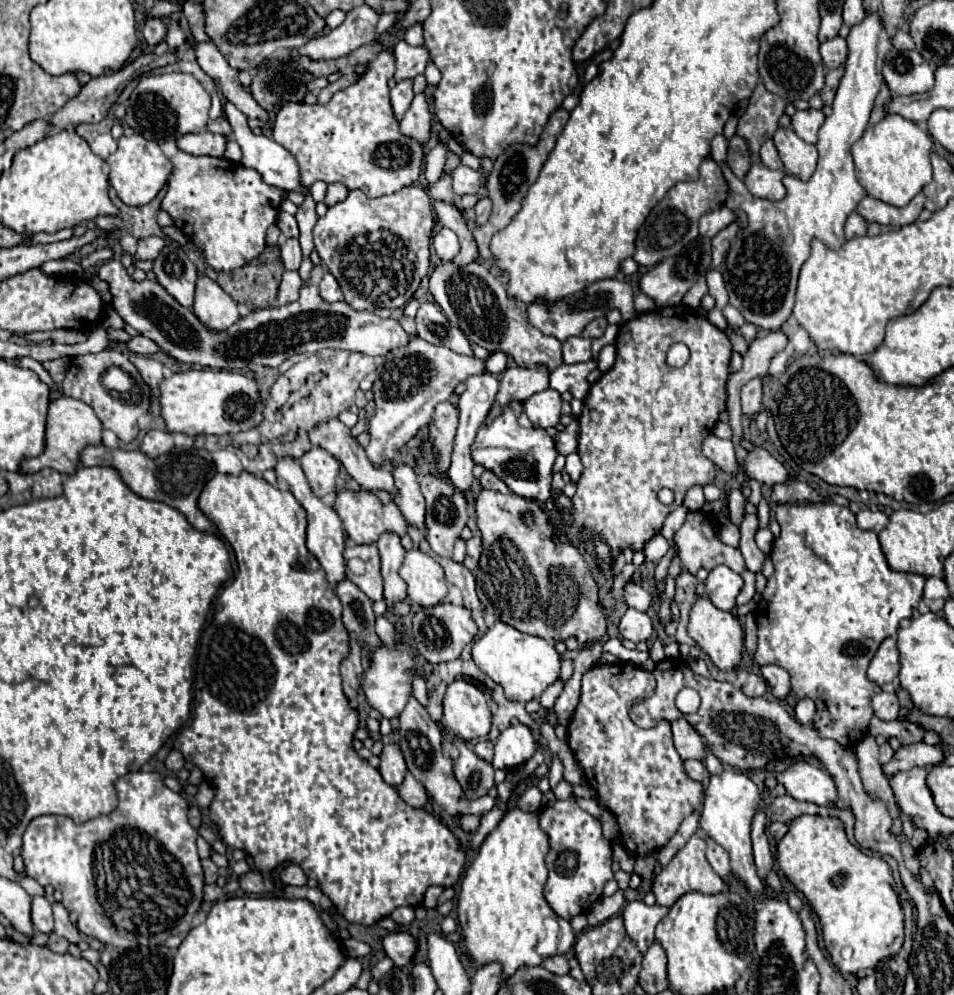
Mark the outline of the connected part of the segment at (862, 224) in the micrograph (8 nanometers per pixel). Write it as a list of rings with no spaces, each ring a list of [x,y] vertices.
[[[854,212],[848,220],[846,220],[846,240],[850,238],[856,238],[856,236],[864,236],[866,234],[866,228],[868,228],[868,222],[858,214]]]

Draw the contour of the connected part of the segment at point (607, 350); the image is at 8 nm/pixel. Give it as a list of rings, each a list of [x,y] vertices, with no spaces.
[[[608,344],[600,350],[600,372],[608,372],[614,364],[614,358],[616,358],[616,348],[614,344]]]

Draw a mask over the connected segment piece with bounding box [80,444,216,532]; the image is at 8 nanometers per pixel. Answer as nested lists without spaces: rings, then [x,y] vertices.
[[[104,444],[100,446],[86,446],[80,454],[82,466],[114,466],[122,480],[142,498],[148,500],[158,500],[164,504],[170,504],[172,508],[178,508],[194,528],[208,532],[212,530],[212,522],[206,518],[206,514],[198,508],[198,496],[204,490],[204,486],[214,478],[216,466],[212,462],[212,456],[206,448],[172,448],[168,454],[162,454],[158,458],[146,456],[142,450],[126,452],[120,448],[106,448]]]

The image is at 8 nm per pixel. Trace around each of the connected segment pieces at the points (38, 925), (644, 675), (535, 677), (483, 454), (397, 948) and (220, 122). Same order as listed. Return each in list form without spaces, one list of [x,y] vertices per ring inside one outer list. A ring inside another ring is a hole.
[[[44,896],[32,898],[32,924],[38,932],[46,932],[46,934],[50,934],[52,928],[54,928],[52,906]]]
[[[624,662],[596,664],[582,676],[580,702],[568,724],[568,746],[574,752],[578,764],[584,768],[586,782],[596,790],[598,802],[616,816],[622,844],[634,858],[646,856],[666,846],[666,842],[676,834],[680,822],[692,812],[700,812],[704,792],[700,782],[694,782],[686,776],[682,758],[672,744],[668,720],[660,720],[654,728],[638,728],[630,720],[628,708],[634,702],[650,696],[650,692],[654,692],[654,676],[644,668]]]
[[[500,620],[488,628],[480,640],[476,640],[472,646],[472,660],[482,672],[500,684],[506,698],[514,702],[528,702],[532,698],[538,698],[560,676],[560,656],[552,642],[524,634]]]
[[[510,402],[502,410],[502,414],[496,416],[490,424],[482,424],[478,428],[470,454],[476,464],[494,472],[514,494],[544,504],[550,498],[550,486],[552,486],[550,470],[558,452],[554,440],[542,428],[522,428],[518,424],[520,414],[522,414],[522,402]]]
[[[388,932],[382,938],[382,950],[396,966],[406,966],[414,958],[416,940],[406,932]]]
[[[220,116],[220,118],[214,120],[214,122],[210,122],[210,124],[208,124],[208,130],[214,132],[214,134],[222,134],[222,136],[230,136],[230,134],[232,134],[232,126],[228,124],[228,120],[226,120],[224,116]]]

